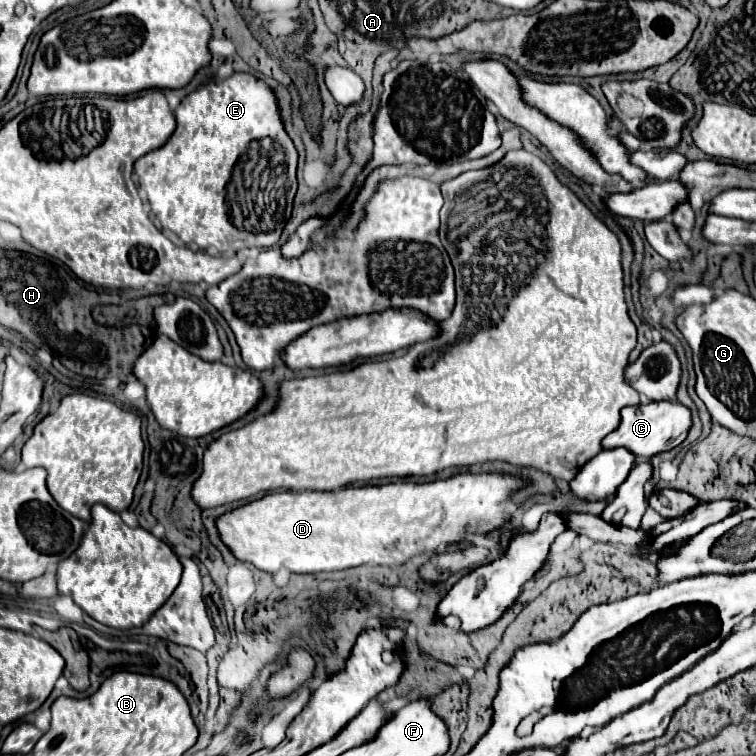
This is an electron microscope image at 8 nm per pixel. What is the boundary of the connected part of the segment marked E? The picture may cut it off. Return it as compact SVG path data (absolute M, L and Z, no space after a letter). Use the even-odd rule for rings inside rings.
M233 73L221 83L207 85L203 89L189 93L175 109L175 119L177 119L177 129L173 131L169 141L159 149L143 155L134 165L138 183L141 185L138 186L138 191L147 193L151 213L159 219L161 227L173 231L183 243L195 243L201 249L215 247L221 255L235 255L243 247L275 245L281 237L285 221L279 221L275 225L265 223L263 211L251 211L251 209L247 211L247 201L245 201L247 187L235 183L235 177L239 175L237 163L241 155L249 151L249 145L253 141L260 141L267 137L277 141L283 147L285 171L287 175L295 175L297 151L291 137L283 129L283 121L277 121L277 99L271 87L251 73Z

